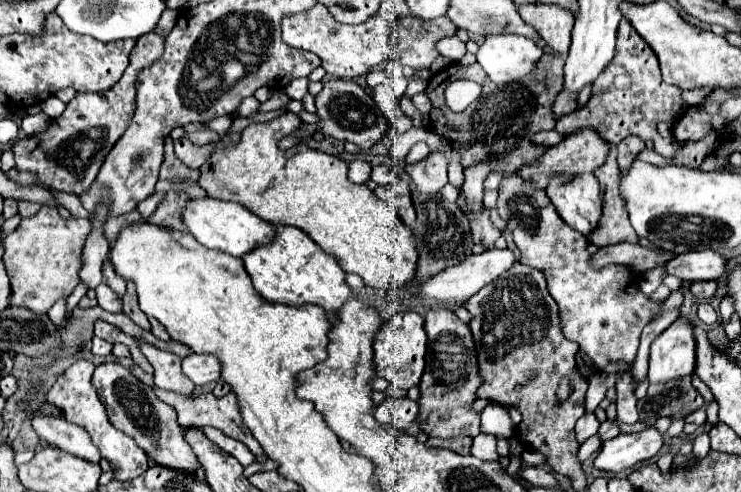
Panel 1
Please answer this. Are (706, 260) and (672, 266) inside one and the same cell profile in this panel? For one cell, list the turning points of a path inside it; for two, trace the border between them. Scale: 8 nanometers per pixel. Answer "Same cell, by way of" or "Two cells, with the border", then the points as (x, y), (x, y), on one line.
Same cell, by way of (689, 259)

